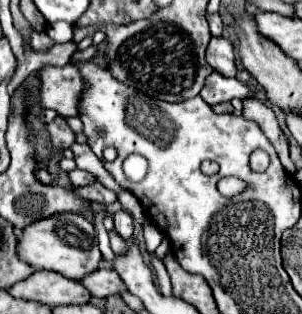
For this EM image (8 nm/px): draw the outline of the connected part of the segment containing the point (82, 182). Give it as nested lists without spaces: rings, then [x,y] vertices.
[[[75,168],[75,170],[69,172],[69,180],[71,180],[73,186],[87,186],[87,184],[95,182],[95,176],[89,174],[89,172],[83,172],[79,168]]]

